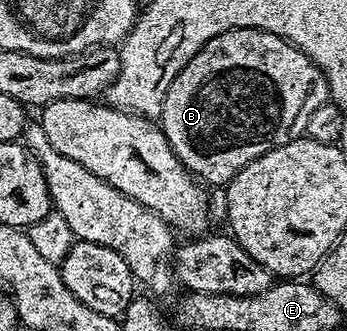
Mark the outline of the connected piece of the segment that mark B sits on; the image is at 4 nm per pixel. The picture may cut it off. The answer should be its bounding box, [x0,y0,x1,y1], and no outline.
[159,29,329,187]

